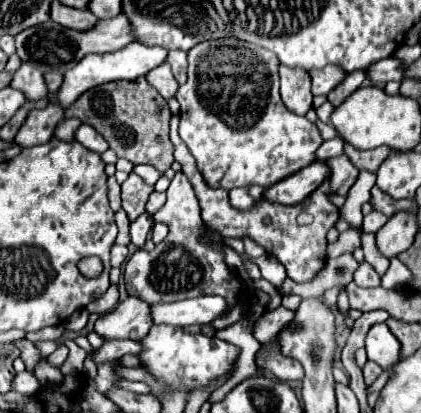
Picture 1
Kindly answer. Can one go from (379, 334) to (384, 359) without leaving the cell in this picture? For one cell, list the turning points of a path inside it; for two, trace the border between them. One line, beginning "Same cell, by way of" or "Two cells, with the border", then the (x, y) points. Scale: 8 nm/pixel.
Same cell, by way of (386, 347)

